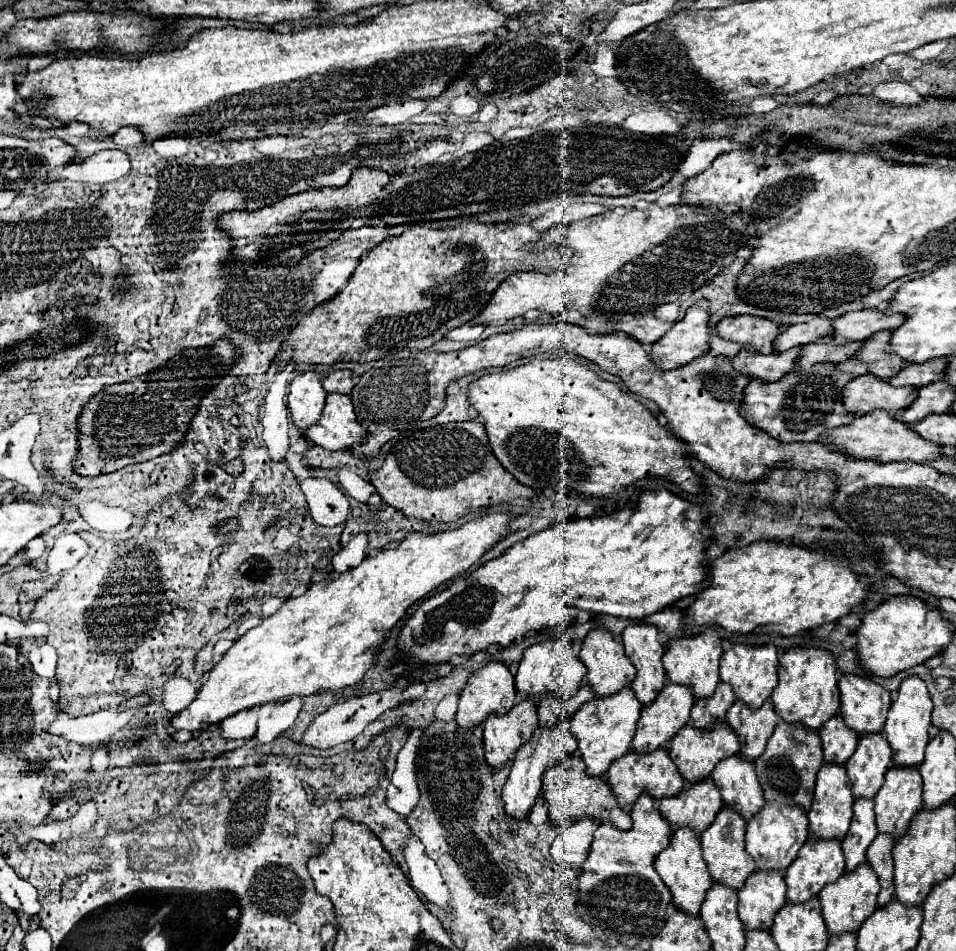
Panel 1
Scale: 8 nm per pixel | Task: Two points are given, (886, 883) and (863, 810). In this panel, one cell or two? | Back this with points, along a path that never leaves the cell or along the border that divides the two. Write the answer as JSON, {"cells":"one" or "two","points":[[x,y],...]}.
{"cells":"two","points":[[867,862],[866,851],[868,850],[868,847],[872,844],[872,841],[874,841],[874,839],[879,834]]}

